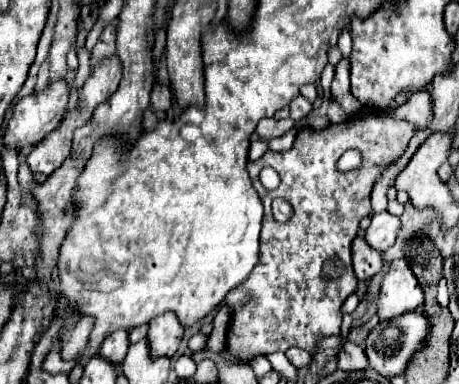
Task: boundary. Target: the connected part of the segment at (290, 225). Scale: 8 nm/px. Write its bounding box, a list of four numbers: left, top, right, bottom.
[225,108,415,362]

